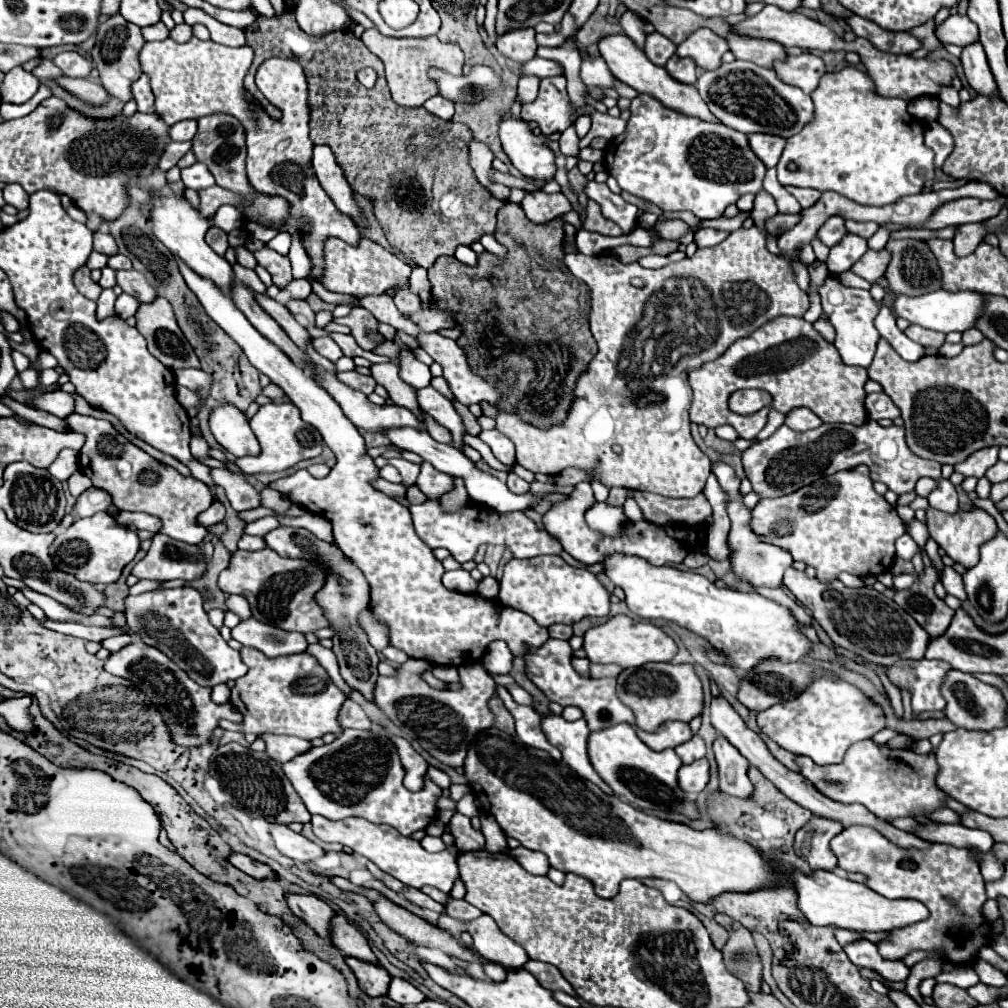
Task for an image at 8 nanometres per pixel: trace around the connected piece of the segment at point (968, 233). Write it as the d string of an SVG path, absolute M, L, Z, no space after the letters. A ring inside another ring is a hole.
M982 223L964 224L955 227L955 237L953 237L955 253L959 257L961 255L969 255L981 243L981 239L985 235L987 235L987 231L983 229Z

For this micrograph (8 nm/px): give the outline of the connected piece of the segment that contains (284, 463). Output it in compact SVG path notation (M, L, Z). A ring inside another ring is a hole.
M267 403L259 407L259 411L249 419L253 433L257 433L257 441L261 445L261 453L257 457L241 457L237 459L237 467L251 475L251 473L271 473L283 471L293 467L303 459L313 459L321 453L323 437L319 431L301 419L299 409L293 403Z

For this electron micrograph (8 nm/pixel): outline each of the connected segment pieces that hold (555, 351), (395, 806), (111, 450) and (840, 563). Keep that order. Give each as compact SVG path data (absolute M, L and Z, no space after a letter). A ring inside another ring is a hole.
M505 203L499 209L497 219L495 239L507 247L507 257L501 261L485 251L479 255L477 267L467 267L455 257L439 257L429 267L433 307L451 313L455 323L461 327L457 345L465 351L473 373L485 377L485 381L497 381L505 377L507 369L513 369L515 383L513 389L501 397L501 409L517 413L523 421L529 421L529 425L537 425L537 429L549 429L549 425L565 421L577 387L577 377L585 373L591 357L597 353L597 343L589 333L589 289L581 279L573 277L573 273L565 269L565 221L561 217L555 217L545 225L537 225L525 217L519 205Z
M379 725L369 731L345 729L333 743L311 747L307 753L293 757L293 761L281 763L281 769L295 787L297 795L303 799L309 813L317 813L327 819L363 817L371 823L391 825L401 835L413 835L415 831L427 829L439 813L437 799L443 791L433 781L427 781L423 791L417 793L403 787L405 767L399 759L395 743L389 737L389 731Z
M71 413L63 419L69 431L77 431L85 435L85 445L79 451L81 471L93 481L95 487L105 489L113 497L113 505L121 511L143 511L161 519L161 533L185 541L185 543L201 543L207 535L207 529L197 523L197 515L209 509L213 501L213 493L203 481L195 477L183 477L173 467L153 459L149 453L141 451L133 443L129 443L109 421Z
M857 465L849 471L837 471L835 475L819 479L785 497L761 499L753 509L751 527L757 535L763 537L763 541L781 545L791 551L795 561L803 561L805 565L815 567L819 581L835 581L843 571L875 577L889 571L895 559L895 539L905 533L905 525L895 507L873 489L873 481L865 465Z

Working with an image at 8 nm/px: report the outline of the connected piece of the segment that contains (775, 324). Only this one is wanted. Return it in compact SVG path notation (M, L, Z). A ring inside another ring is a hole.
M781 317L755 329L753 335L735 341L719 359L689 373L689 385L693 387L691 421L707 427L729 423L743 439L757 437L757 433L765 427L767 413L771 409L785 415L793 407L809 407L823 423L863 425L867 421L867 393L863 389L867 379L867 369L845 365L841 357L837 357L833 343L825 341L811 323L797 317ZM751 387L767 391L773 399L771 407L763 407L749 417L735 417L735 413L727 407L729 395L737 389Z

